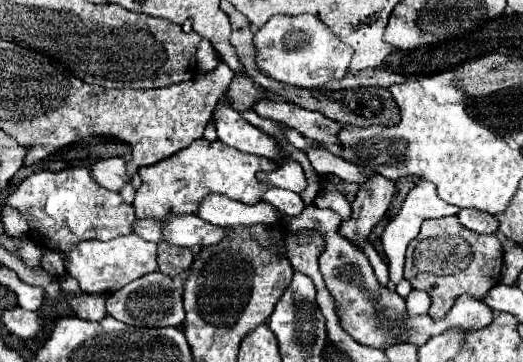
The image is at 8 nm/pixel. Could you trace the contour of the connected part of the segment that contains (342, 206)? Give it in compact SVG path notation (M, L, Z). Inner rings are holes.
M321 190L321 192L317 194L317 198L313 200L313 204L315 204L317 208L321 208L321 206L333 208L335 212L341 214L343 220L347 220L347 218L351 216L351 206L349 206L349 202L347 202L345 196L343 196L341 192L337 192L337 190Z

